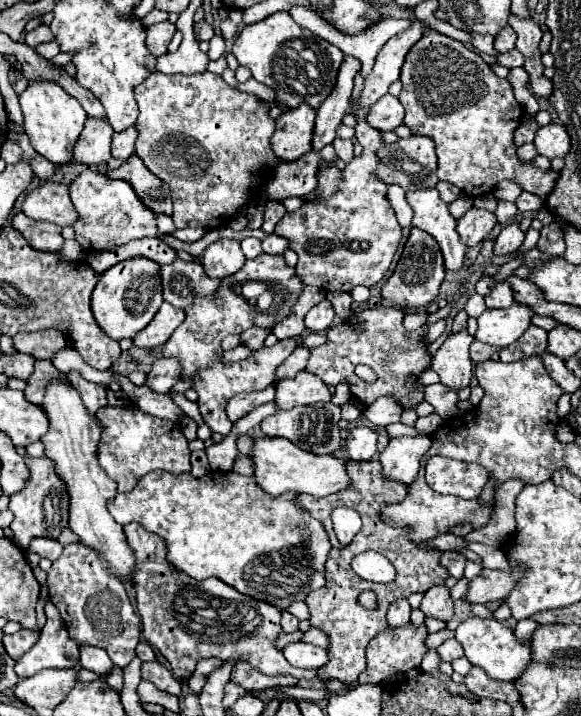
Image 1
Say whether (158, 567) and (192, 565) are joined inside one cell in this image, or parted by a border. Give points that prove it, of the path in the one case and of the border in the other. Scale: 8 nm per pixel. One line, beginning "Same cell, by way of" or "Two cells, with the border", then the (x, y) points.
Two cells, with the border (146, 530), (158, 534), (164, 540), (170, 566), (173, 566), (178, 572), (199, 581), (217, 578), (227, 585)

